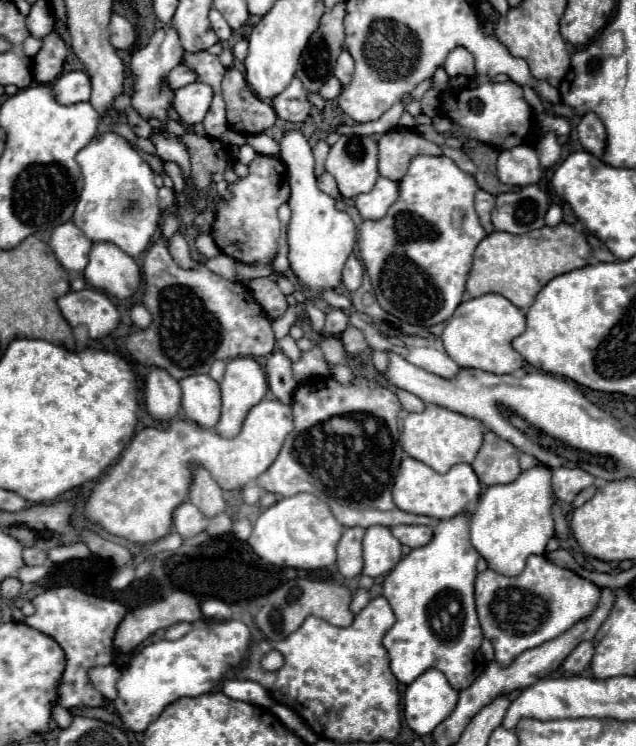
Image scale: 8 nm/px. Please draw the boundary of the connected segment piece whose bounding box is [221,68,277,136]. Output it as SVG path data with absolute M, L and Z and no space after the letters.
M229 68L223 78L223 100L227 104L227 122L229 128L239 134L259 134L271 128L277 120L277 114L269 104L259 100L249 84L245 82L245 76Z

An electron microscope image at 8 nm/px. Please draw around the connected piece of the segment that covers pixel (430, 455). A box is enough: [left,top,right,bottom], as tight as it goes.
[401,404,483,474]

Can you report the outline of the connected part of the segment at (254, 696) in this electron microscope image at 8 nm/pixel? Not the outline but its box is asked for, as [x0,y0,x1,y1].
[223,680,275,708]

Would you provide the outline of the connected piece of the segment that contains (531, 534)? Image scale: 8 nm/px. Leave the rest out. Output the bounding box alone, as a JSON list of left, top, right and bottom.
[471,464,555,576]

